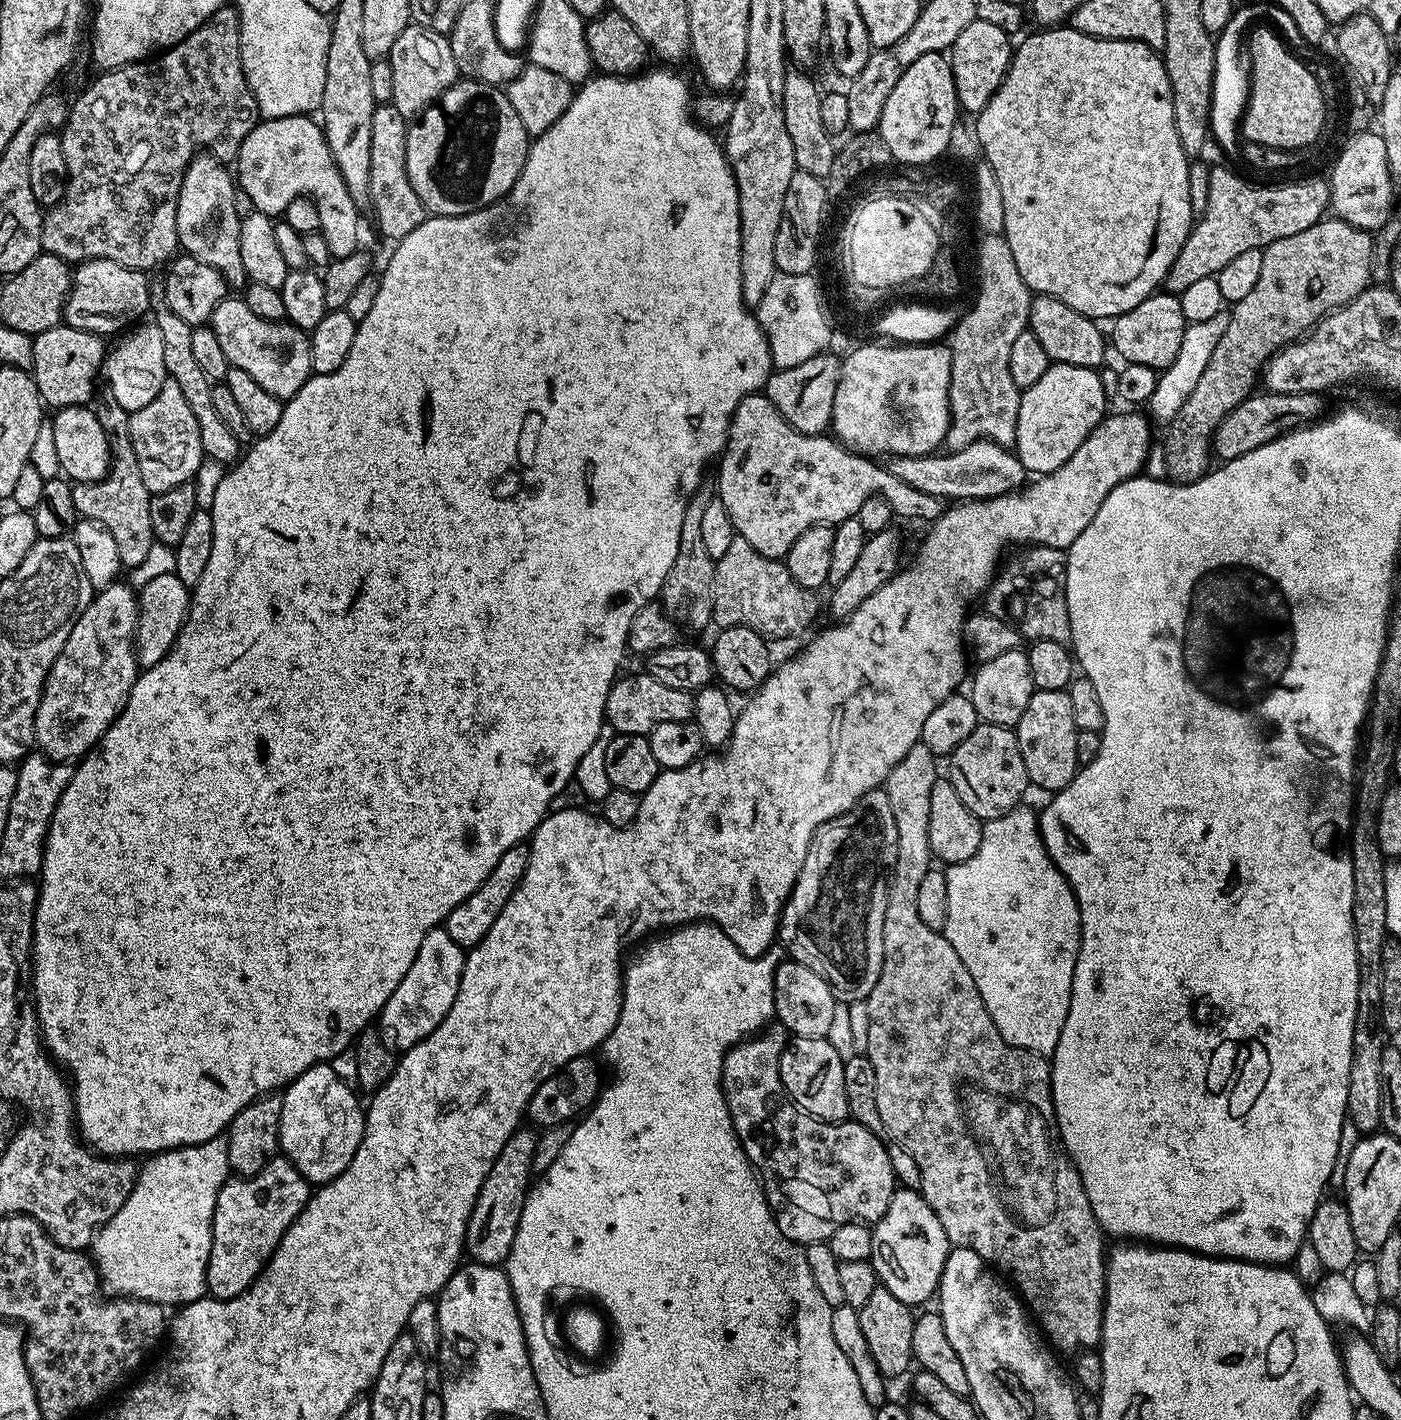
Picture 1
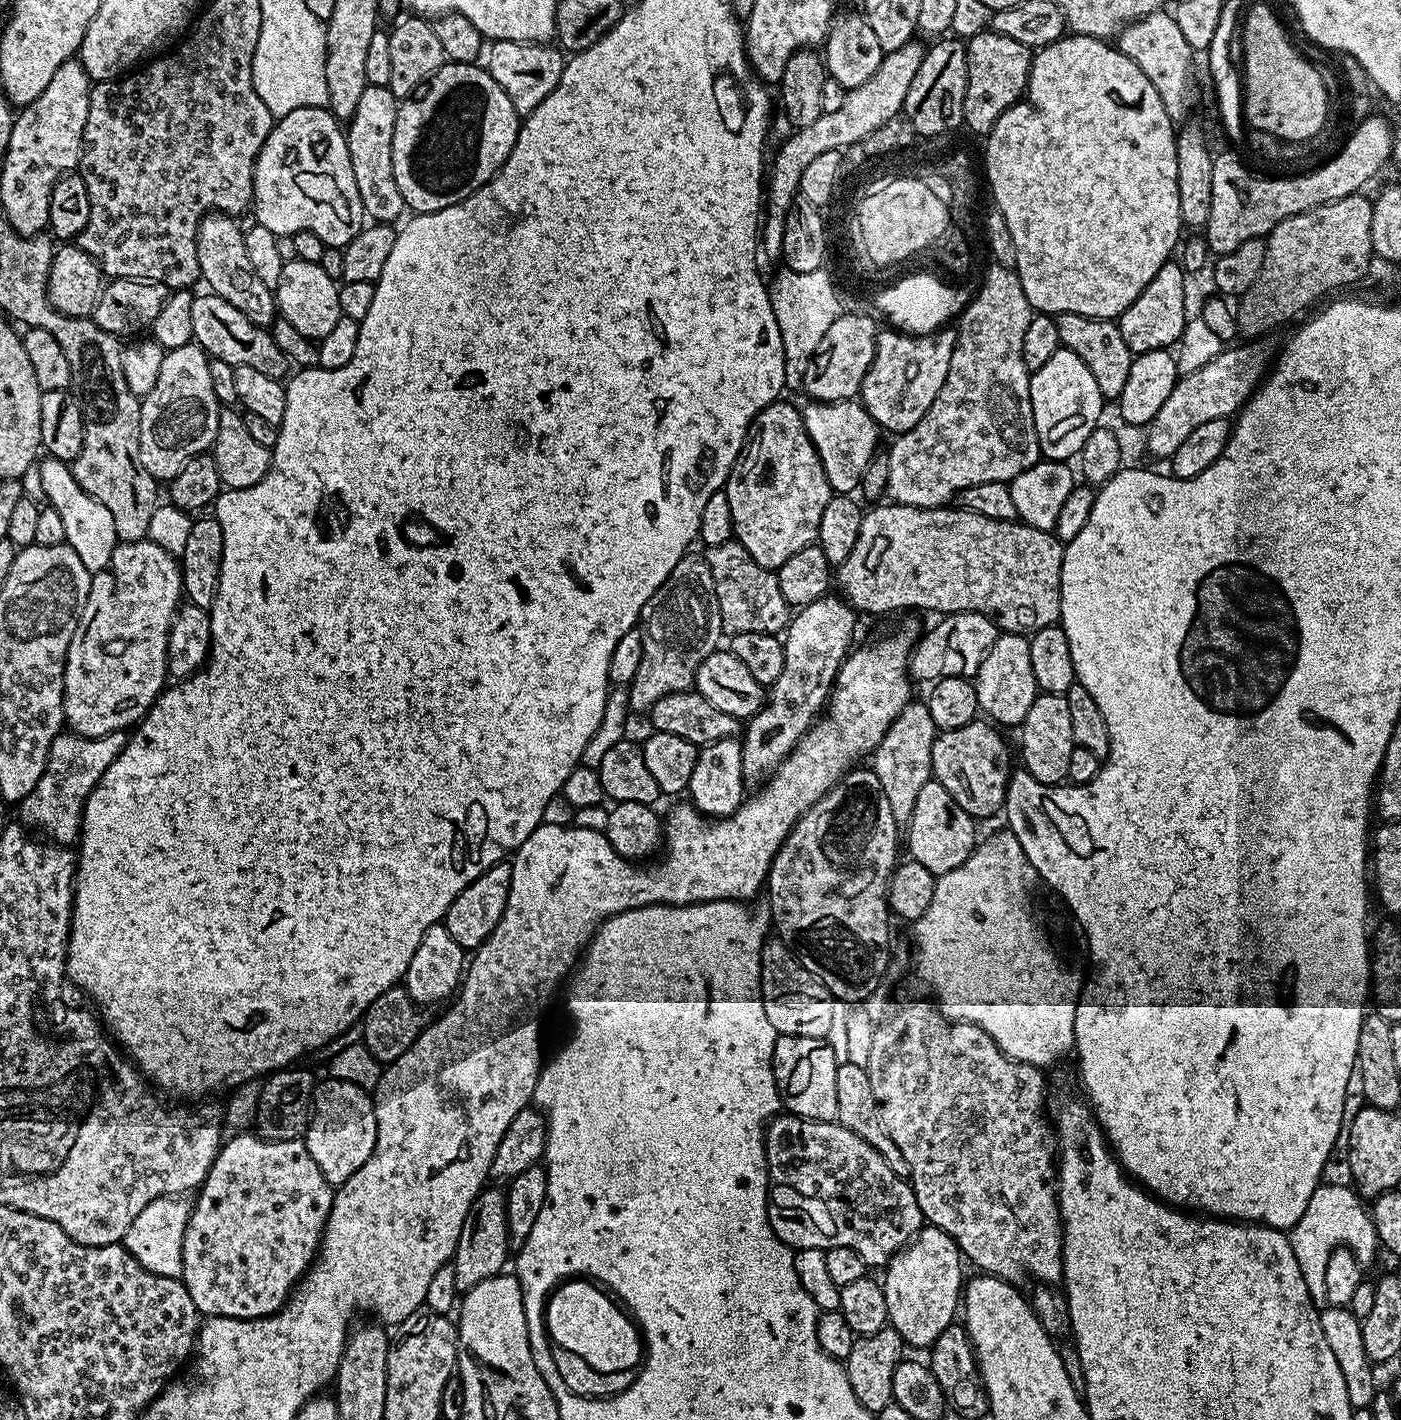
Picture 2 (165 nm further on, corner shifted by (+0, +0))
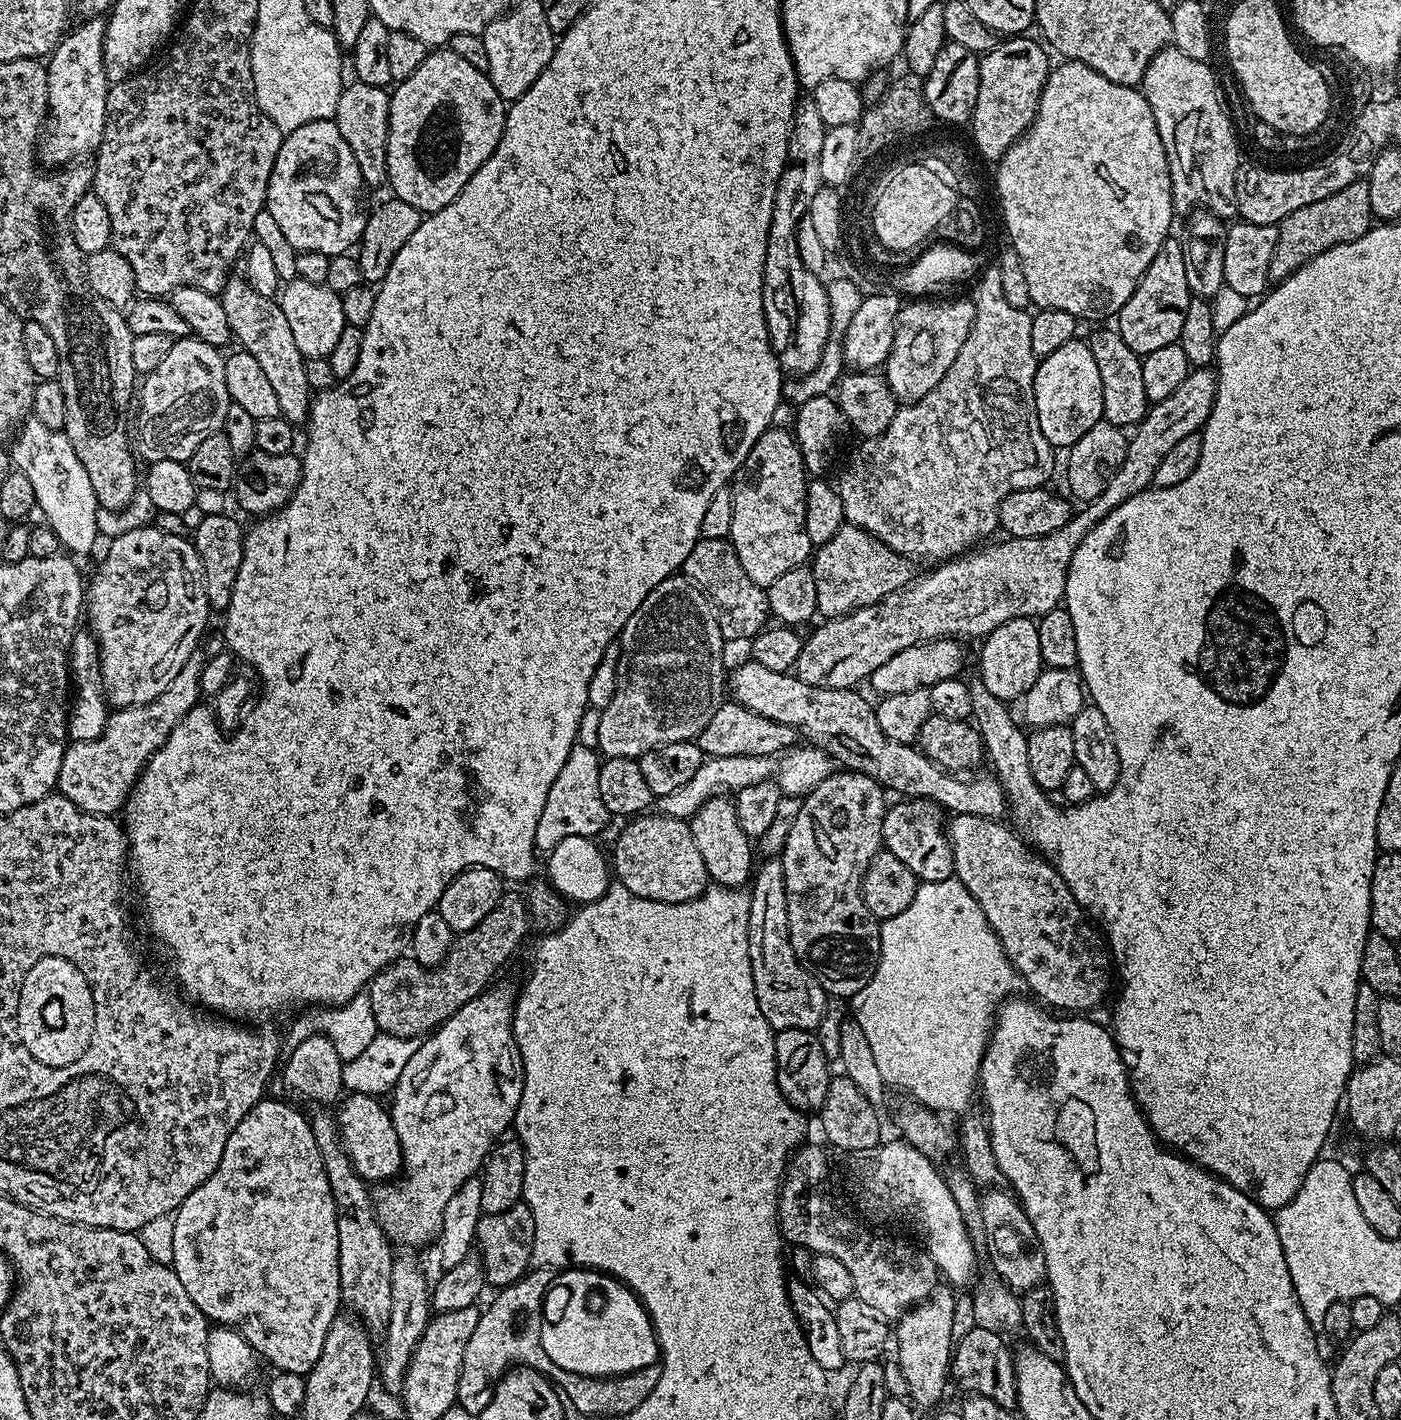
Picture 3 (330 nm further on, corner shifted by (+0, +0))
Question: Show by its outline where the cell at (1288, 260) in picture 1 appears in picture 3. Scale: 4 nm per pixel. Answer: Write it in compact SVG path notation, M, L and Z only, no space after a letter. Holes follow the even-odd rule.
M1367 179L1350 182L1350 186L1342 186L1338 194L1330 194L1330 198L1322 198L1318 202L1310 202L1310 206L1302 206L1302 210L1294 210L1278 225L1278 246L1274 246L1274 258L1270 258L1269 281L1284 281L1318 254L1339 244L1354 242L1354 238L1362 238L1373 226Z

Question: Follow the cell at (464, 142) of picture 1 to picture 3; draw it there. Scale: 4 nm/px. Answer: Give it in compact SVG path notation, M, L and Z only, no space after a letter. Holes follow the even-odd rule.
M447 46L429 51L428 57L390 92L390 130L388 131L388 184L391 195L410 202L421 214L443 212L470 182L470 178L494 154L502 138L506 101L494 90L487 72L474 70L466 58L454 54Z

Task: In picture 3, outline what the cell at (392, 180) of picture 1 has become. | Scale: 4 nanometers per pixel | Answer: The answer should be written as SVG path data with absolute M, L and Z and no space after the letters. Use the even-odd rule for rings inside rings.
M359 82L345 83L342 94L338 98L338 110L334 122L338 126L338 134L350 146L350 154L354 162L358 162L361 181L372 188L385 187L388 184L388 131L390 130L390 92L388 88L379 88Z

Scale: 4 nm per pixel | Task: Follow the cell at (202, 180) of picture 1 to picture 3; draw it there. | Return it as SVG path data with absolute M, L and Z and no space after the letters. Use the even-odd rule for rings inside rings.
M229 278L218 299L222 310L226 310L229 333L240 343L237 345L262 366L274 395L278 397L280 415L293 426L303 425L308 419L308 405L312 402L314 390L306 378L306 358L294 343L294 333L286 323L286 314L282 314L279 303L271 296L258 294L258 290L243 278Z

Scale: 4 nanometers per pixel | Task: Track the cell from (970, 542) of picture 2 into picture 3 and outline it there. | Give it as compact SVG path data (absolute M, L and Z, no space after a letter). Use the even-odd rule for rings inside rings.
M847 522L834 538L830 538L830 542L815 549L810 567L814 574L814 587L818 590L816 611L824 618L845 616L859 608L874 606L874 602L911 584L914 579L914 564L909 557L899 556L864 528Z

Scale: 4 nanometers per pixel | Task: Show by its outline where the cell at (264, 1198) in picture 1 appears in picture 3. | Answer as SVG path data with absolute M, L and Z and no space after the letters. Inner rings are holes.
M265 1098L255 1104L250 1110L250 1114L246 1114L246 1118L242 1118L242 1122L238 1122L238 1126L234 1126L234 1134L230 1134L230 1138L226 1138L226 1150L222 1150L222 1162L218 1162L214 1174L210 1174L210 1178L206 1182L202 1182L202 1186L198 1186L198 1190L191 1192L190 1195L180 1203L179 1208L177 1208L174 1213L174 1258L172 1259L170 1267L178 1274L178 1282L182 1282L182 1287L186 1289L186 1294L190 1294L190 1299L194 1301L194 1306L198 1306L198 1310L202 1310L202 1314L208 1321L216 1326L224 1325L227 1328L232 1328L250 1345L254 1353L259 1354L261 1357L264 1355L265 1358L273 1364L273 1369L307 1377L308 1371L314 1366L314 1362L318 1362L318 1354L322 1354L322 1345L326 1342L326 1334L330 1330L334 1318L342 1308L340 1275L338 1274L338 1222L336 1221L336 1203L330 1194L330 1182L326 1182L326 1170L322 1162L322 1154L318 1150L318 1142L314 1142L312 1126L307 1115L303 1116L298 1109L291 1108L290 1105L283 1104L280 1100Z

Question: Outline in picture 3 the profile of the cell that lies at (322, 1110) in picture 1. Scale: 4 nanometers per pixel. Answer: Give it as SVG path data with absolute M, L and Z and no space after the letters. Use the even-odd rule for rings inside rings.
M353 1092L339 1101L334 1112L346 1154L357 1174L369 1182L391 1181L395 1177L392 1175L401 1171L404 1158L398 1142L398 1130L394 1130L392 1113L380 1103L377 1097Z

